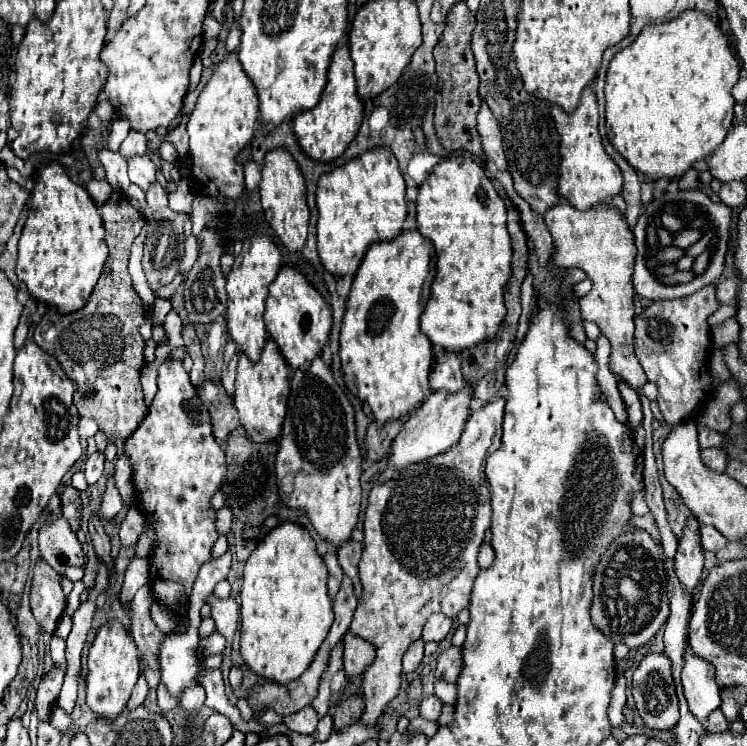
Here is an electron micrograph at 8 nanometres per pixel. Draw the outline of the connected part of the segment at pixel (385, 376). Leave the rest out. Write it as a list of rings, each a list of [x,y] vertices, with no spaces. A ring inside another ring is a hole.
[[[403,231],[391,241],[373,243],[351,285],[351,293],[347,299],[347,313],[341,325],[341,365],[345,373],[345,383],[363,403],[369,405],[371,417],[383,425],[389,419],[405,417],[411,409],[415,409],[425,395],[429,393],[429,371],[433,365],[433,351],[431,341],[421,333],[419,319],[425,309],[425,301],[431,295],[431,285],[435,279],[435,265],[433,265],[433,243],[423,237],[419,231]]]

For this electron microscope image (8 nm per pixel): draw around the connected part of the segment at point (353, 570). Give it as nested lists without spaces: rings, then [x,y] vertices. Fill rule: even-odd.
[[[347,541],[347,545],[343,543],[339,549],[337,549],[337,557],[339,557],[339,563],[345,571],[345,575],[351,577],[351,581],[355,583],[355,597],[357,601],[361,601],[361,595],[363,595],[363,587],[359,583],[359,577],[357,577],[357,563],[361,559],[361,551],[363,551],[363,543],[361,541]]]

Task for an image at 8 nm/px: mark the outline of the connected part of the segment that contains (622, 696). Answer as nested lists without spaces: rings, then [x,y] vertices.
[[[619,675],[613,689],[613,699],[609,703],[609,721],[613,727],[619,727],[623,723],[625,705],[627,705],[627,685],[625,685],[625,677]]]

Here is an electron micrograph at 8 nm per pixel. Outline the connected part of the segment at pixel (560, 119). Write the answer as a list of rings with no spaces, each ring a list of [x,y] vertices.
[[[591,85],[581,93],[581,101],[573,113],[565,113],[559,105],[551,107],[555,127],[561,135],[561,163],[559,163],[559,195],[567,197],[577,209],[589,209],[593,205],[605,203],[607,197],[613,197],[621,191],[623,179],[615,161],[607,155],[601,135],[599,135],[599,115],[597,115],[597,95]]]

